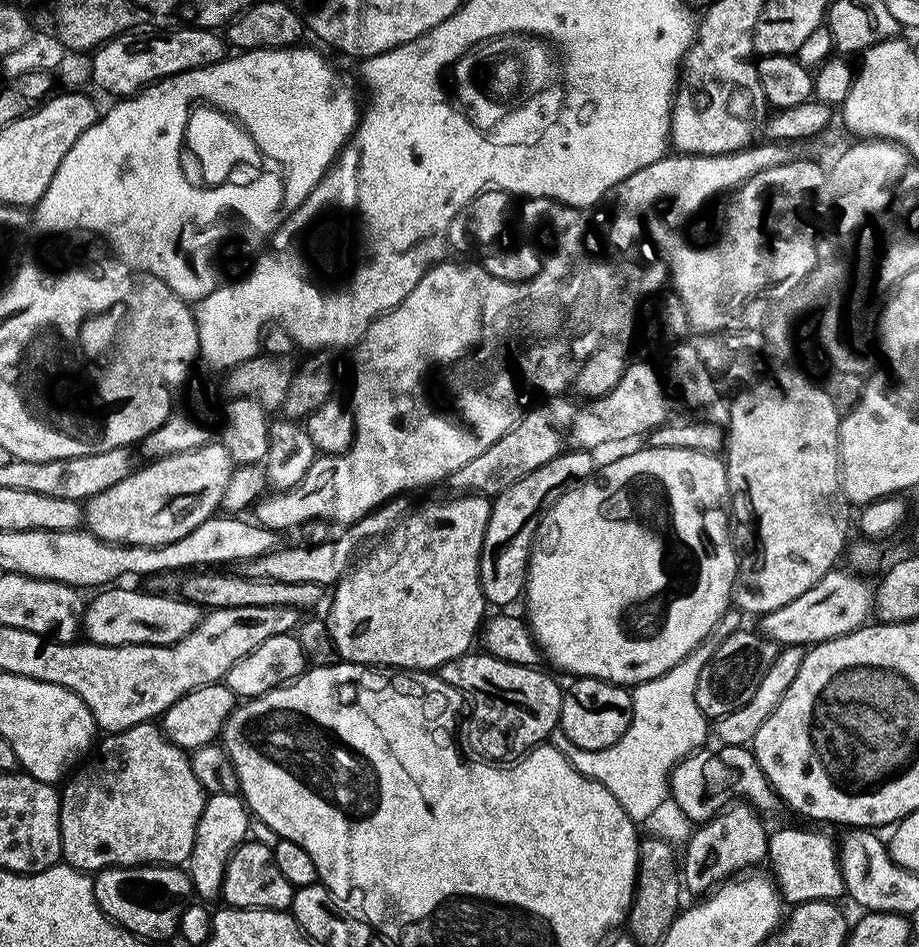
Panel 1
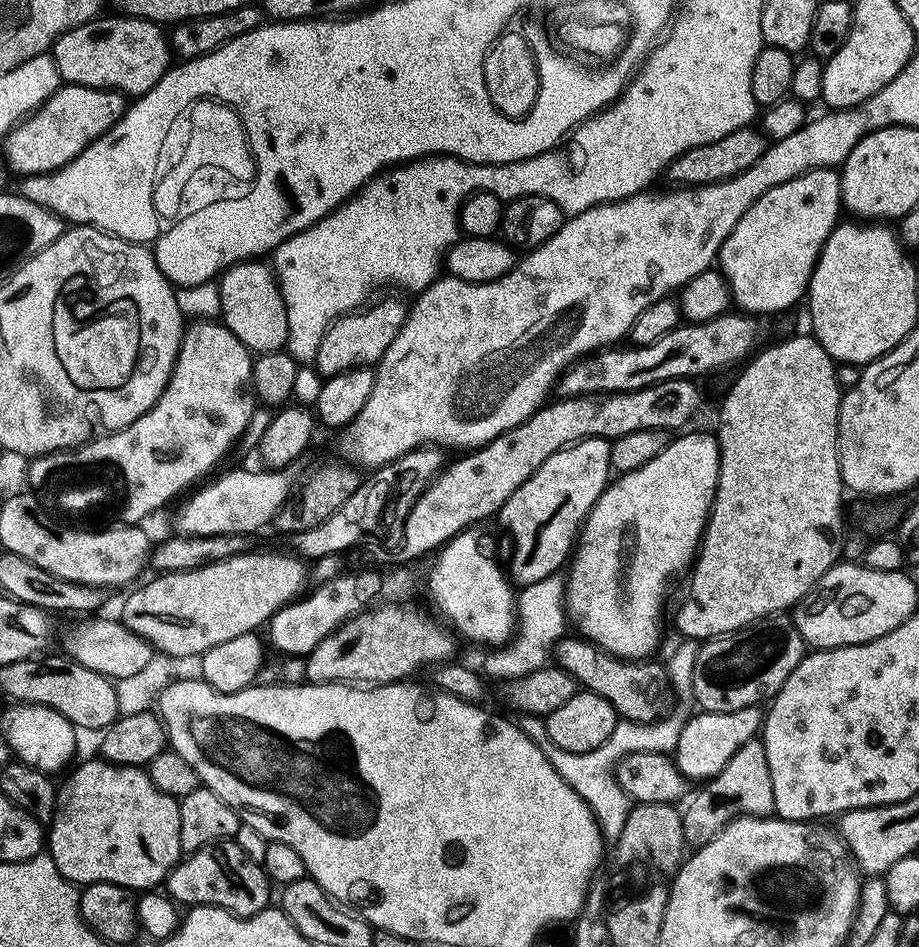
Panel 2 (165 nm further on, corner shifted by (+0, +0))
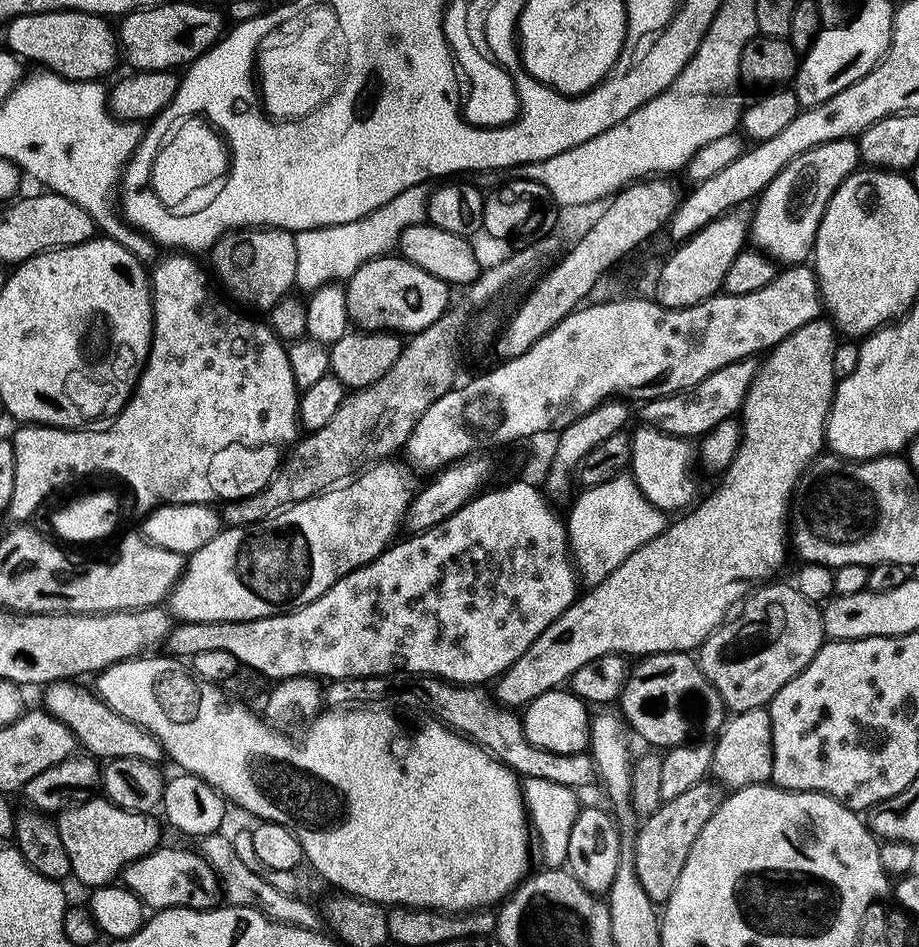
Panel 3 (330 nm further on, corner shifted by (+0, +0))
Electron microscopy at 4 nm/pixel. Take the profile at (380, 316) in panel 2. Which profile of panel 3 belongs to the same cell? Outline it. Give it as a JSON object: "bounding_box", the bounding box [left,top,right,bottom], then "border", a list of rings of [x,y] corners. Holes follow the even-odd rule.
{"bounding_box":[343,254,450,334],"border":[[[399,254],[376,256],[365,261],[348,277],[343,291],[349,321],[365,332],[415,334],[426,330],[426,326],[436,322],[450,307],[450,285],[434,278],[434,274],[426,274],[426,270],[414,266],[414,262]]]}

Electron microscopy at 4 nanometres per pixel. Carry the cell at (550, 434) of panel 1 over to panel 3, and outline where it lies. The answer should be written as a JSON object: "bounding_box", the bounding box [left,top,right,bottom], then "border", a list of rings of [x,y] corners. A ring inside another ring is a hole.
{"bounding_box":[639,358,757,438],"border":[[[752,358],[730,362],[729,365],[715,370],[690,390],[643,401],[639,405],[639,423],[649,428],[656,428],[659,432],[665,432],[671,436],[703,438],[722,421],[733,419],[743,409],[744,399],[756,376],[757,367],[757,361]]]}

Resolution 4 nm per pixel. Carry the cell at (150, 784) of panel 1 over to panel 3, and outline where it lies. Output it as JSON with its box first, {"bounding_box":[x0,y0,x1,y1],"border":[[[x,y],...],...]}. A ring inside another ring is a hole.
{"bounding_box":[56,798,161,889],"border":[[[107,798],[99,799],[73,803],[56,820],[62,846],[70,858],[72,876],[88,884],[89,889],[113,883],[115,872],[123,873],[127,864],[156,851],[161,843],[160,828],[151,815],[119,808]]]}

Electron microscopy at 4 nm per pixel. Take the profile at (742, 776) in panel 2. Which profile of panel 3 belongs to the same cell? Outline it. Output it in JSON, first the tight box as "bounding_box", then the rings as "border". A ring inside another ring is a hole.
{"bounding_box":[710,708,773,790],"border":[[[767,708],[735,713],[713,743],[710,774],[730,790],[767,783],[773,772],[773,728]]]}

